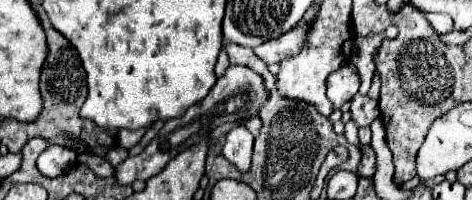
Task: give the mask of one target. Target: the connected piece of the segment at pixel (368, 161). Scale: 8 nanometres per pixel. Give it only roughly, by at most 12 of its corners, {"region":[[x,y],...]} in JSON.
{"region":[[363,146],[363,160],[357,174],[371,178],[375,172],[375,152]]}

